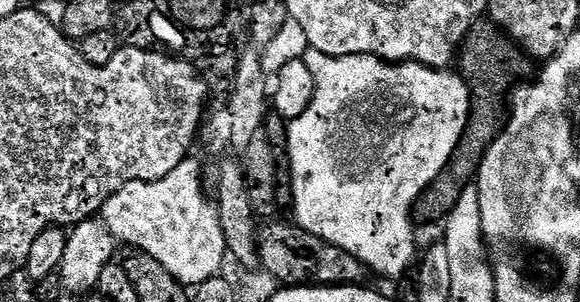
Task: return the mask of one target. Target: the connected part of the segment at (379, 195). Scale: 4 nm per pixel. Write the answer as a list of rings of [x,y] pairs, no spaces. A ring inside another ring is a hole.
[[[309,49],[303,58],[311,75],[315,75],[315,95],[303,111],[294,121],[288,122],[289,128],[289,161],[287,167],[293,176],[293,204],[291,212],[294,213],[296,224],[306,229],[311,235],[355,255],[370,274],[378,273],[381,277],[401,277],[405,272],[414,268],[419,257],[419,248],[413,242],[413,229],[415,222],[412,218],[413,207],[417,204],[427,186],[443,171],[445,164],[451,159],[459,139],[469,126],[469,114],[471,112],[471,98],[465,81],[460,72],[449,69],[432,69],[421,65],[418,61],[403,61],[397,64],[384,61],[382,57],[371,55],[347,55],[346,57],[332,57],[323,55],[323,51]]]

